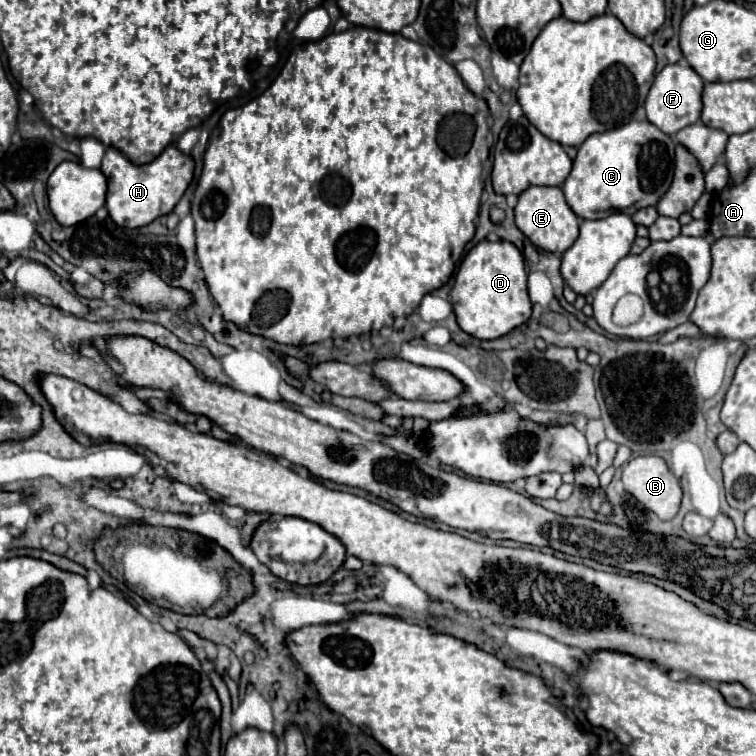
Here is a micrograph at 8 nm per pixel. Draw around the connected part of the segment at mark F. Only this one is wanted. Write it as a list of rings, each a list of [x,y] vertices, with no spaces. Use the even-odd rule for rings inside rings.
[[[666,65],[654,79],[654,85],[646,99],[646,115],[648,121],[652,121],[660,131],[674,135],[680,129],[696,123],[700,119],[702,111],[702,91],[704,91],[704,79],[690,67],[690,65]]]

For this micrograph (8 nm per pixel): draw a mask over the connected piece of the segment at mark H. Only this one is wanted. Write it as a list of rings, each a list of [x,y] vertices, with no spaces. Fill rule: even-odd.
[[[172,143],[154,161],[136,165],[118,149],[108,147],[100,171],[108,179],[106,209],[110,217],[116,221],[116,225],[134,229],[134,227],[144,227],[152,223],[156,217],[168,215],[174,209],[174,205],[180,201],[180,197],[184,195],[186,187],[194,177],[194,159],[190,155],[184,155]]]

